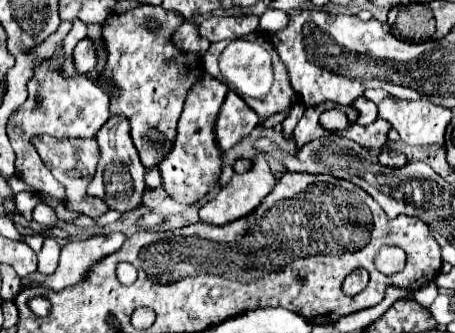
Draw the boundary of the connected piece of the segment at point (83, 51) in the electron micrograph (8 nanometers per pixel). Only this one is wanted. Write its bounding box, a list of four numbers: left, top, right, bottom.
[74,38,96,74]

